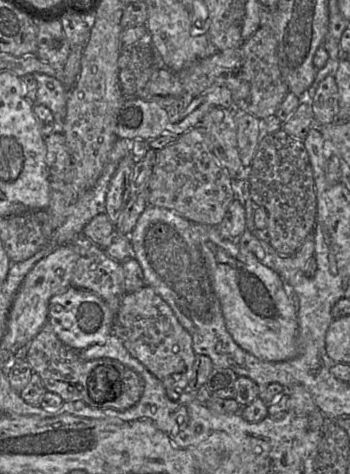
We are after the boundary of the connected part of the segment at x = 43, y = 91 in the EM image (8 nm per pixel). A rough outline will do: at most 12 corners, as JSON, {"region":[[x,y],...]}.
{"region":[[41,73],[36,104],[48,107],[61,130],[68,93],[64,84]]}

